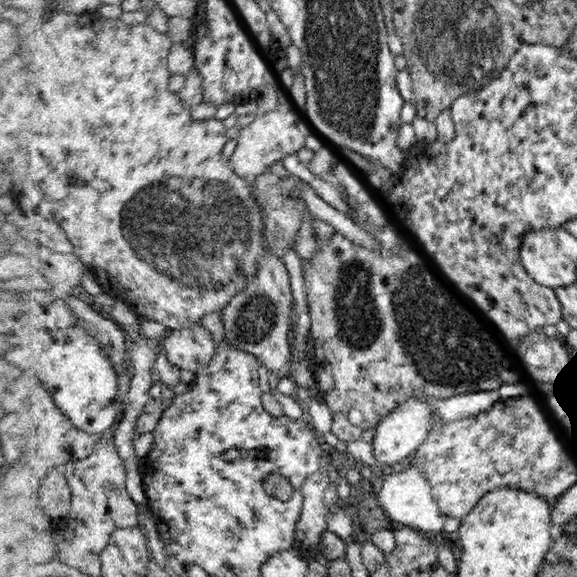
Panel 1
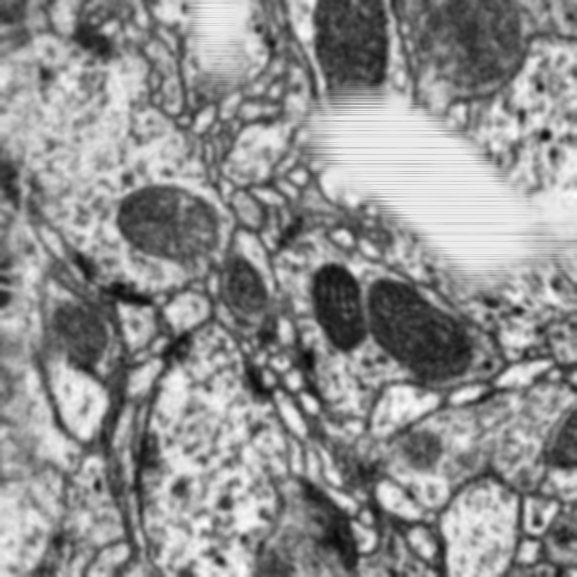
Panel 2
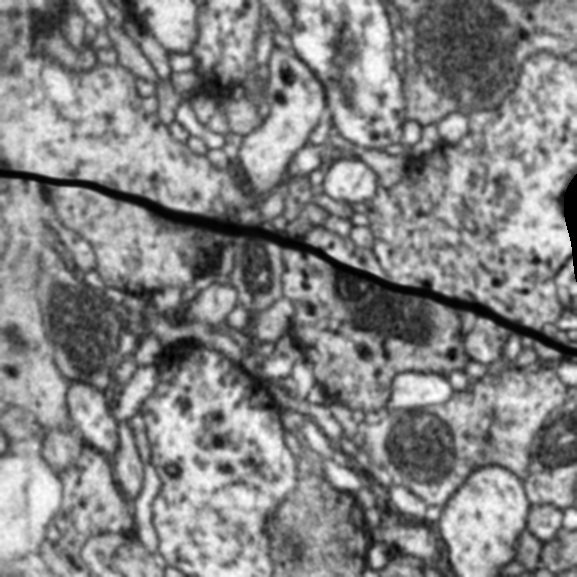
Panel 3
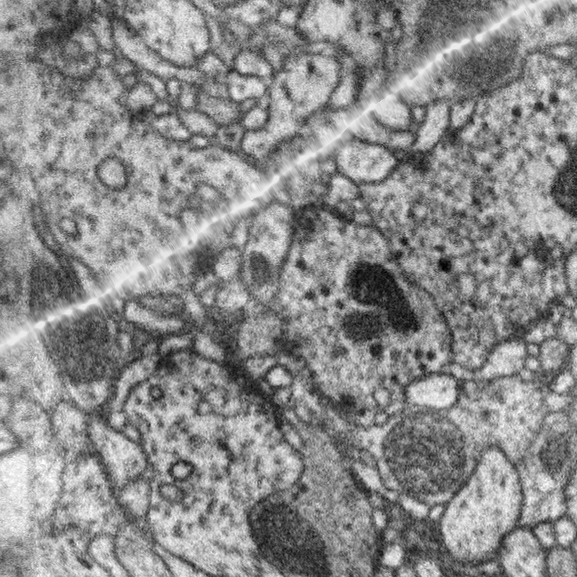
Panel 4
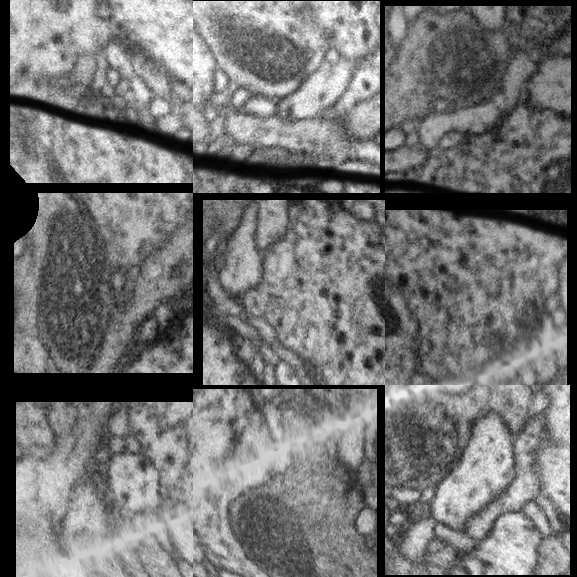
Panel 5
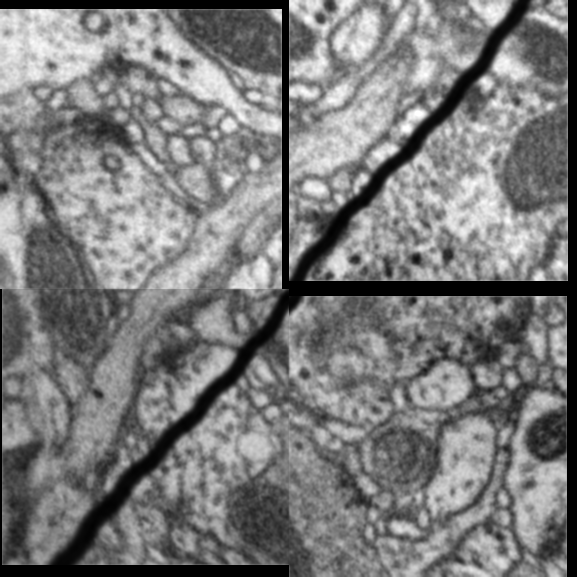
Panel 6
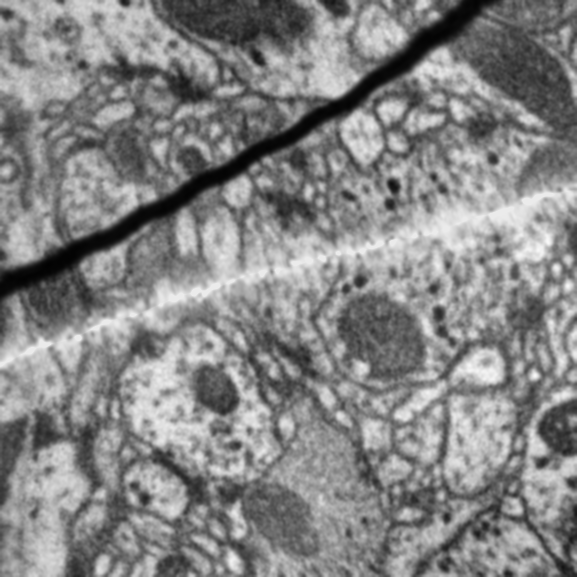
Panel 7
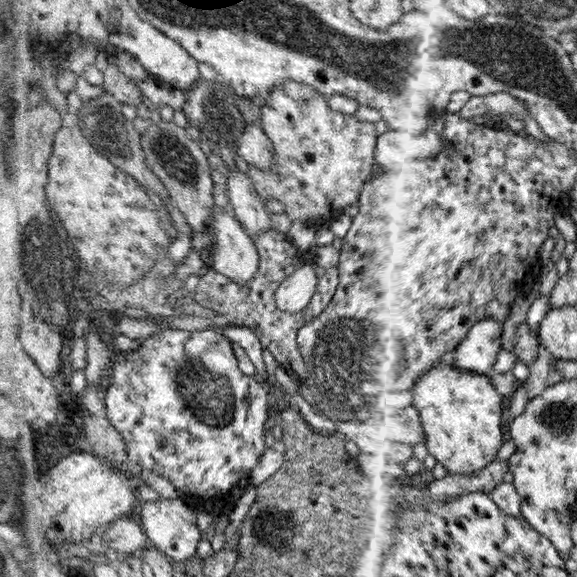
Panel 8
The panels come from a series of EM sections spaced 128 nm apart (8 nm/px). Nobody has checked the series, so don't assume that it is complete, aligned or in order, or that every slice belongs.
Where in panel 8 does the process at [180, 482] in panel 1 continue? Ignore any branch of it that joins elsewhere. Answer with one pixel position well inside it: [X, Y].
[187, 405]

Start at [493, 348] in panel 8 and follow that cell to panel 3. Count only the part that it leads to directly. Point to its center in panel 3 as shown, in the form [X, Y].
[412, 390]

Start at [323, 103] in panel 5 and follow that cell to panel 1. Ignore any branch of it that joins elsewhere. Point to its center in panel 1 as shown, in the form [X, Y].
[265, 142]

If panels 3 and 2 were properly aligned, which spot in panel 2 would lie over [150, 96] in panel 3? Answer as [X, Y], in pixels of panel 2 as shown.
[156, 91]

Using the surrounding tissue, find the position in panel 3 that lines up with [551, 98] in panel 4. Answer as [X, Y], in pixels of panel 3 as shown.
[542, 110]

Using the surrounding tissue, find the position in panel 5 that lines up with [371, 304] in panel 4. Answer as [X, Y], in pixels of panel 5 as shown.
[373, 298]

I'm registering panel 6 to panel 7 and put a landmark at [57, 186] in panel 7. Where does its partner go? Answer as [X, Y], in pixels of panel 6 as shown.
[46, 169]

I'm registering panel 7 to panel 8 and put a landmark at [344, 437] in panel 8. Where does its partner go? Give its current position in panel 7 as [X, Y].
[359, 427]

